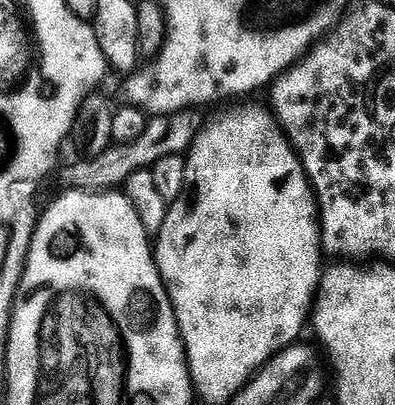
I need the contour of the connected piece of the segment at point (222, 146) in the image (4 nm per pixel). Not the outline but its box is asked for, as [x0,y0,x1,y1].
[153,106,321,344]

